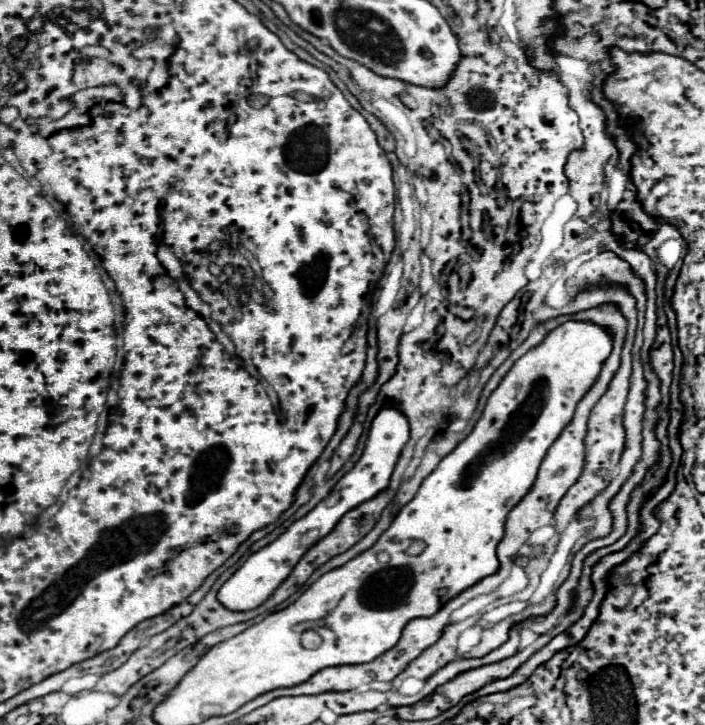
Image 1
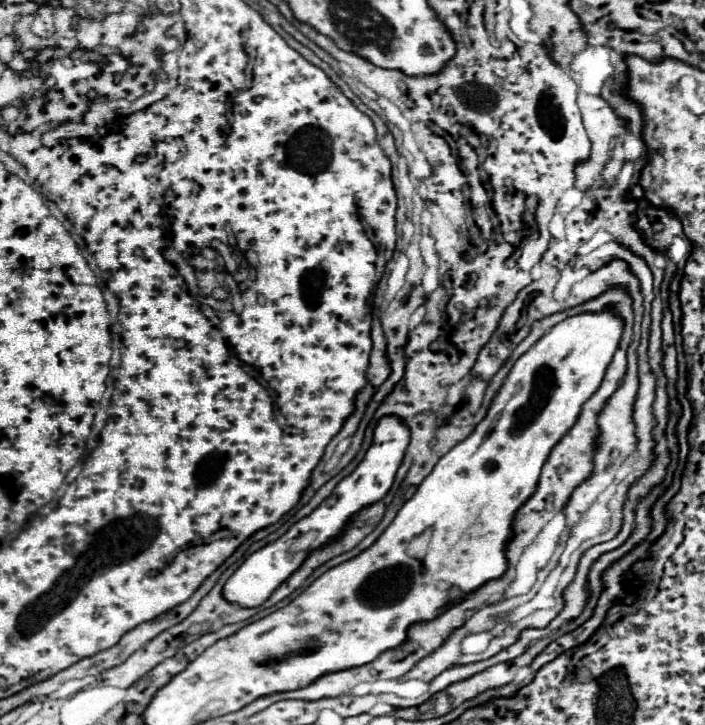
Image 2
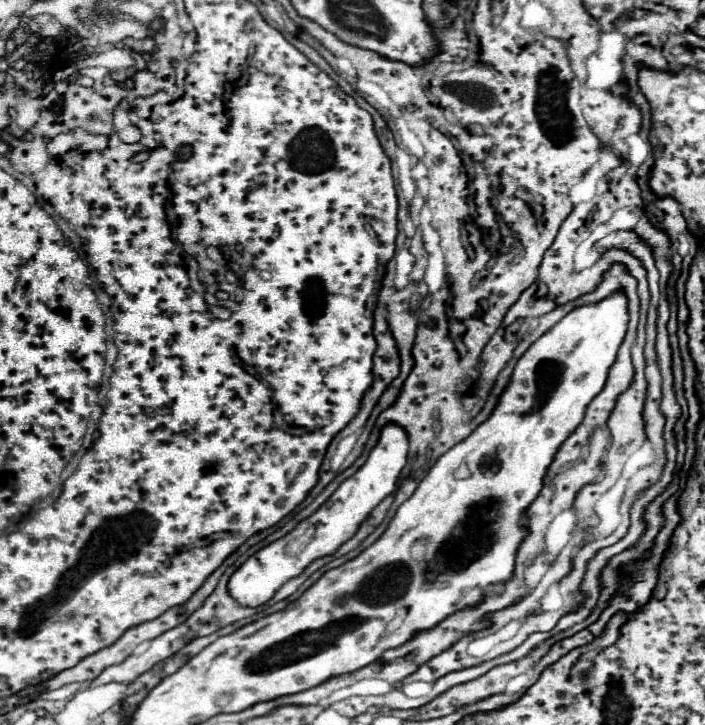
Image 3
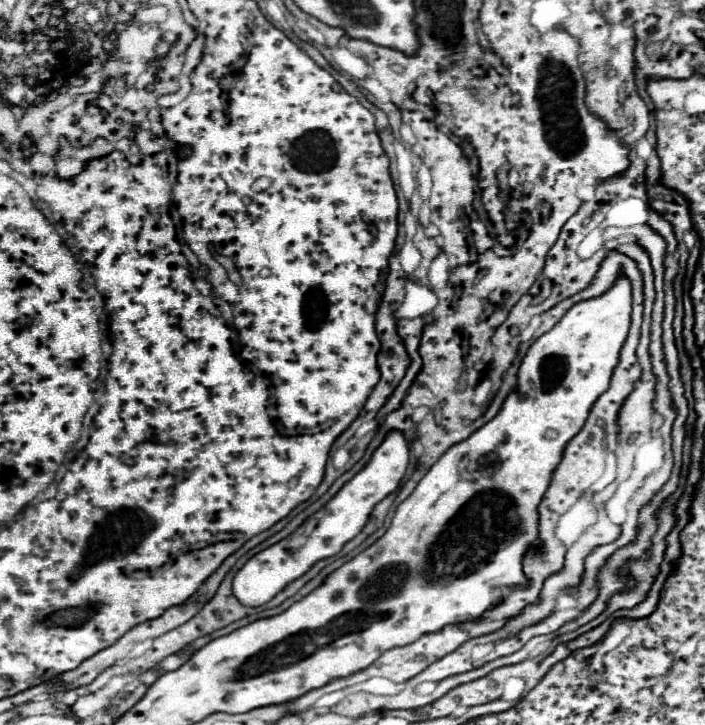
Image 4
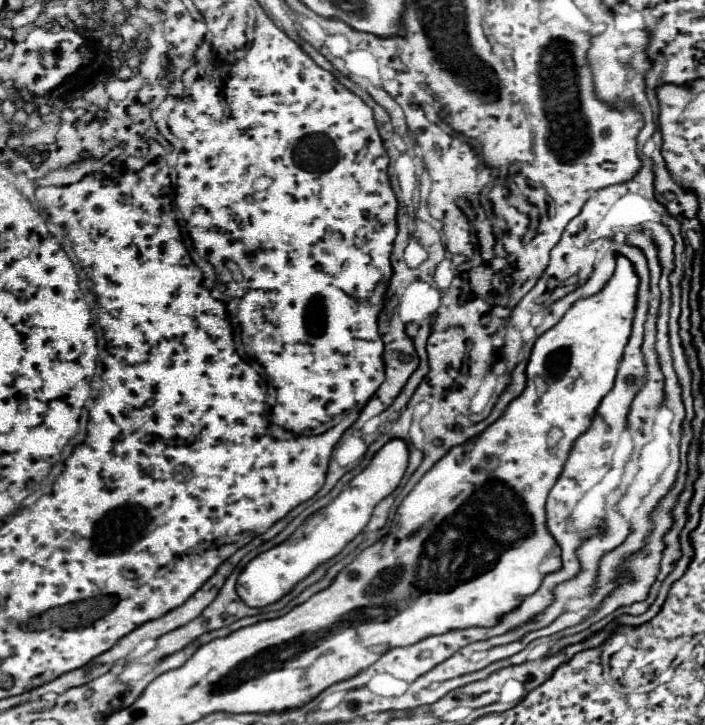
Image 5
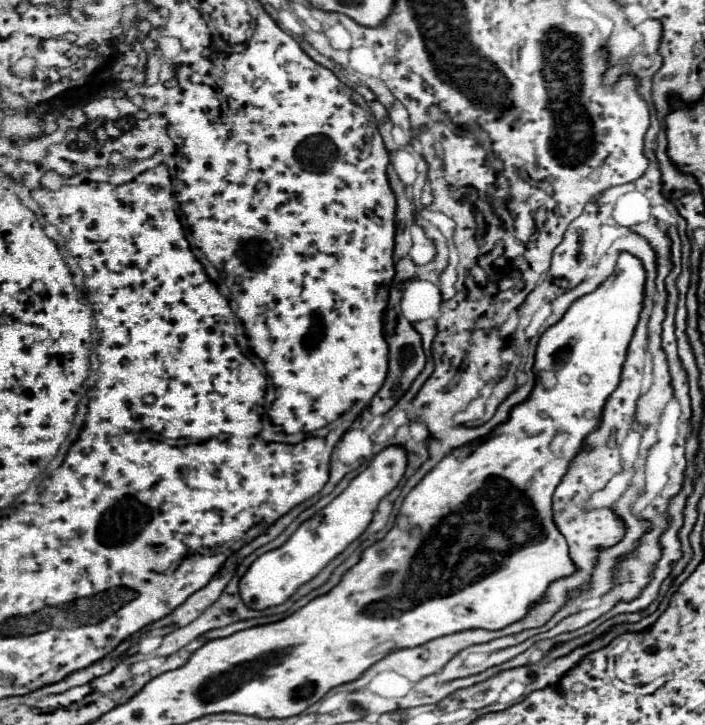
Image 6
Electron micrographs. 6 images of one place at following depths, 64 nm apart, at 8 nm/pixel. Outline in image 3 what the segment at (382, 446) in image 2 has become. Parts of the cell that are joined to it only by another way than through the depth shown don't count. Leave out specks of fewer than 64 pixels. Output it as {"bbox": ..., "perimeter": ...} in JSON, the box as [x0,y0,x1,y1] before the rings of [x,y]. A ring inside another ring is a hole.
{"bbox":[228,424,408,606],"perimeter":[[[386,424],[380,430],[378,444],[372,448],[368,454],[368,460],[364,466],[358,468],[354,476],[344,480],[336,492],[306,520],[302,520],[292,532],[288,532],[284,538],[264,546],[256,554],[252,554],[230,578],[228,582],[228,594],[240,602],[242,606],[262,606],[268,602],[274,592],[288,582],[290,578],[298,576],[304,572],[304,568],[320,558],[334,554],[340,544],[344,544],[356,528],[362,524],[362,520],[372,512],[376,504],[380,504],[388,494],[394,492],[398,474],[406,464],[406,454],[408,454],[408,434],[402,426],[398,424]]]}

